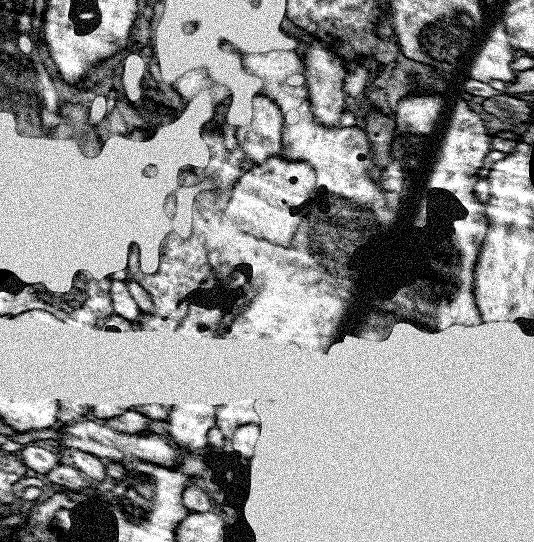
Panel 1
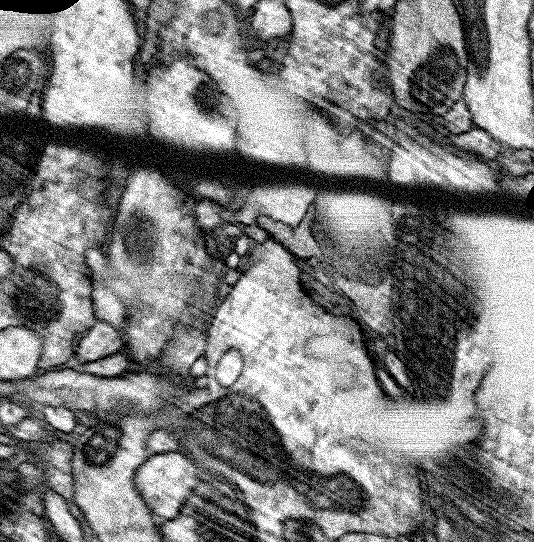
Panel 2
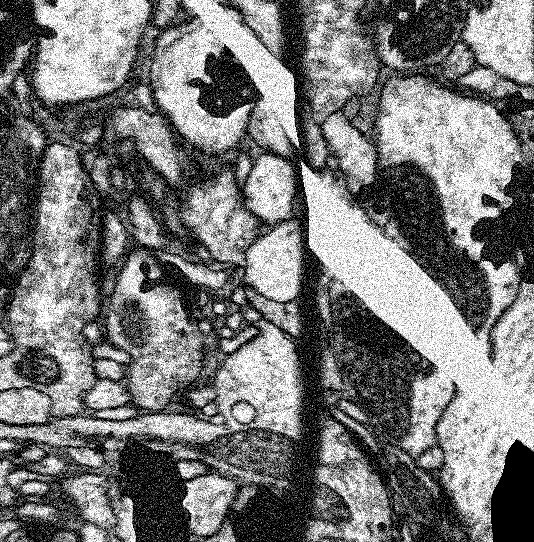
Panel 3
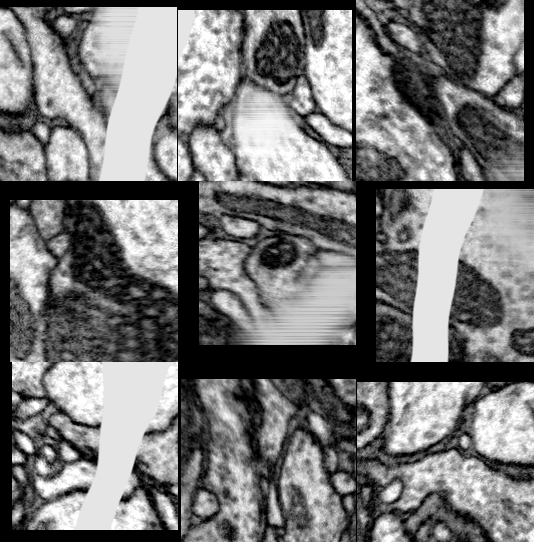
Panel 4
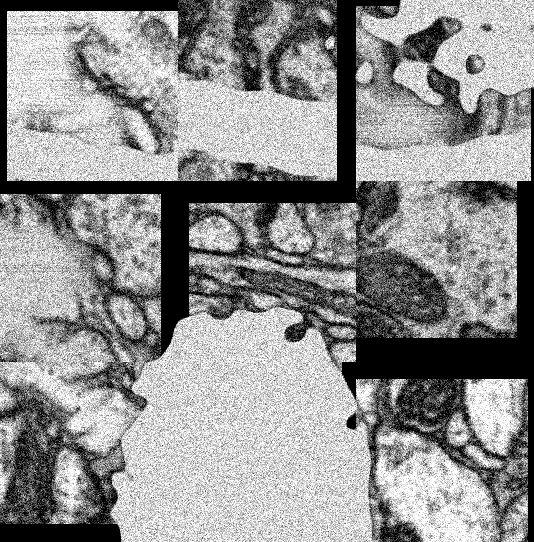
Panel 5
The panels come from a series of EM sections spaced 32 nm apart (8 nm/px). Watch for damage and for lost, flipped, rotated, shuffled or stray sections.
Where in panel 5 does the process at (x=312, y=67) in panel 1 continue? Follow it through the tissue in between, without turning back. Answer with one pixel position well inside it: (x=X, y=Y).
(x=130, y=320)

